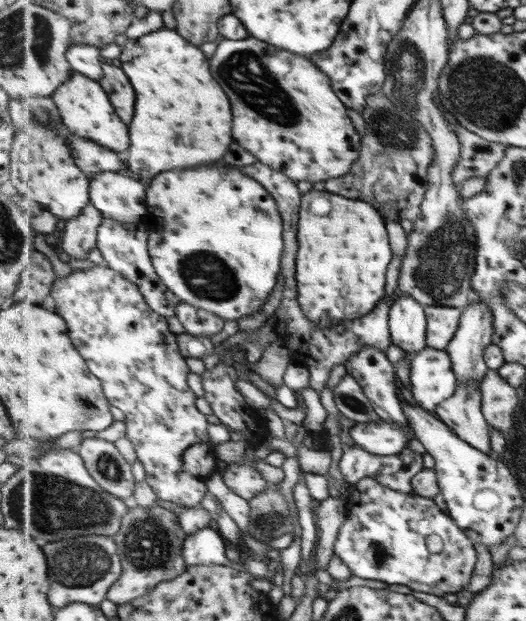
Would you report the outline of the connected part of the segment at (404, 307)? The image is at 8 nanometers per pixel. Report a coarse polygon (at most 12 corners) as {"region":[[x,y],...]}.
{"region":[[398,292],[392,343],[415,355],[428,346],[426,306]]}

